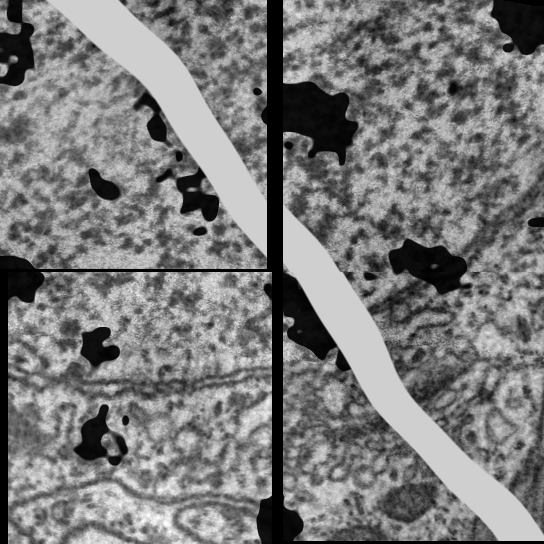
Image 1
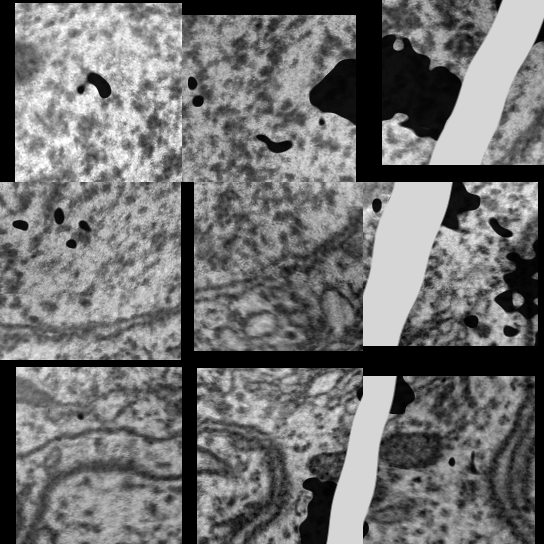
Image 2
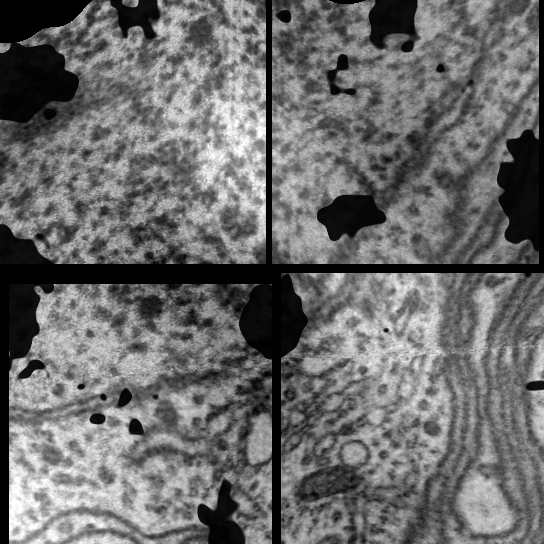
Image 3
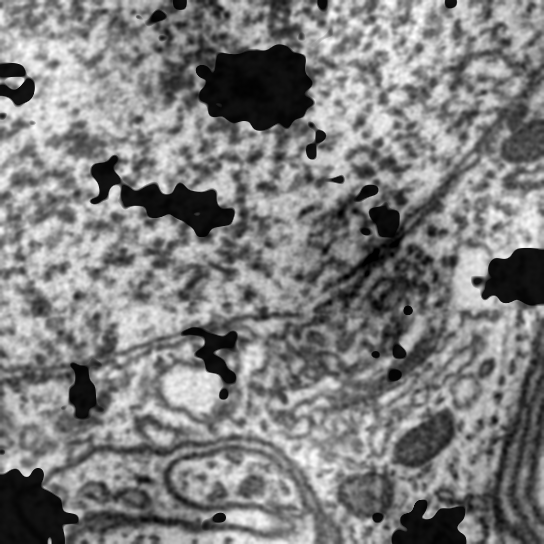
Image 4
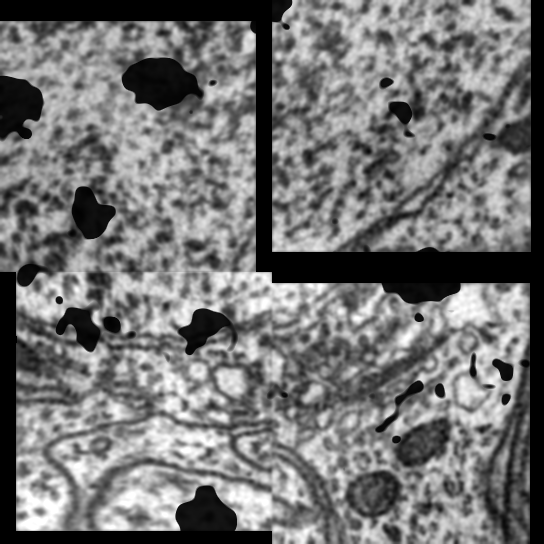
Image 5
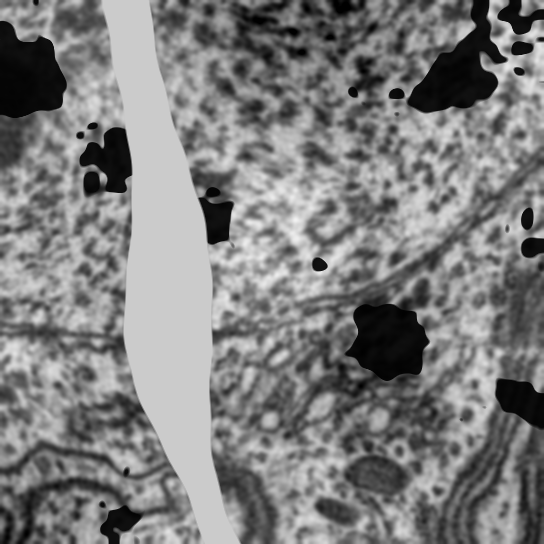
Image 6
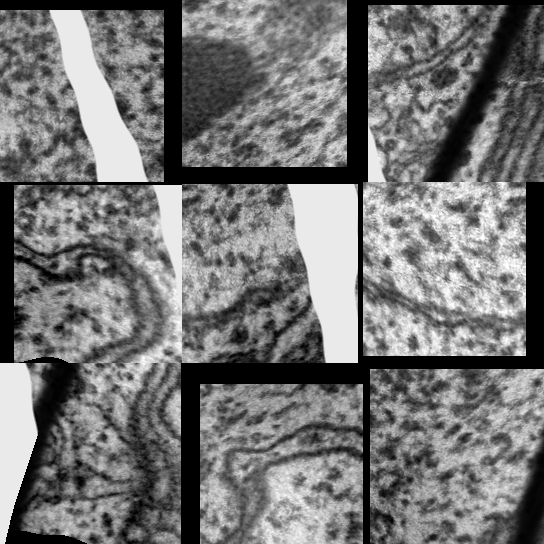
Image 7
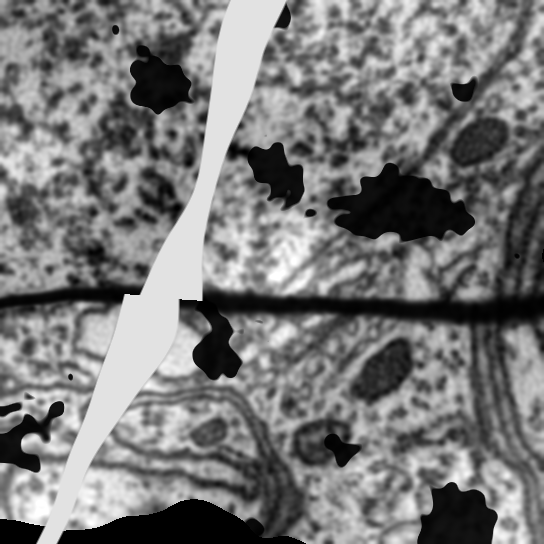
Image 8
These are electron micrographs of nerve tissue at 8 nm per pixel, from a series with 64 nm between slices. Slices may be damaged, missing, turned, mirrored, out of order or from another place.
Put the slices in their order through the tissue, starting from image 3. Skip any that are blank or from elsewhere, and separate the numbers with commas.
3, 7, 6, 2, 1, 5, 4, 8

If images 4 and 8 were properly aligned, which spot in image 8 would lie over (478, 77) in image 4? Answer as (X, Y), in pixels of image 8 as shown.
(430, 74)

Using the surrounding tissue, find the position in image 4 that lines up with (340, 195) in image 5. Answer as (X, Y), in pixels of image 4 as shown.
(339, 220)

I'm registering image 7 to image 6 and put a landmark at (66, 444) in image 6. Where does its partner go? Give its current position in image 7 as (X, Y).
(332, 424)

